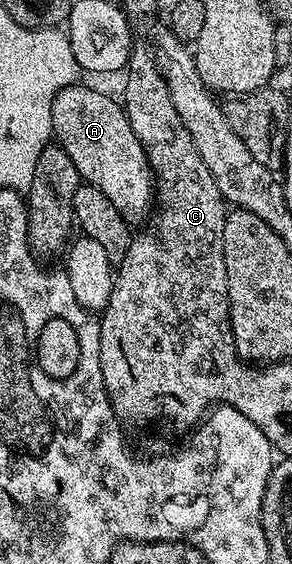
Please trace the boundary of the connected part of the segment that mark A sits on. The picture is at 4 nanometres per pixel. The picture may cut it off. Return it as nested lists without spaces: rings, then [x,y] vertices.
[[[82,82],[74,83],[53,97],[52,136],[69,153],[73,165],[77,165],[83,183],[101,189],[129,225],[142,224],[153,207],[153,176],[145,149],[137,141],[133,125],[129,125],[122,102],[118,98],[110,99],[103,91],[83,86]]]

